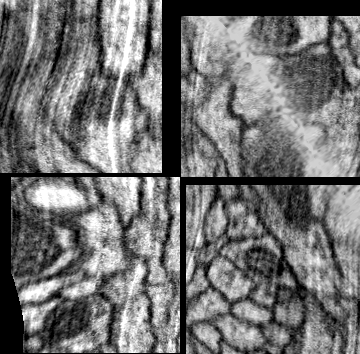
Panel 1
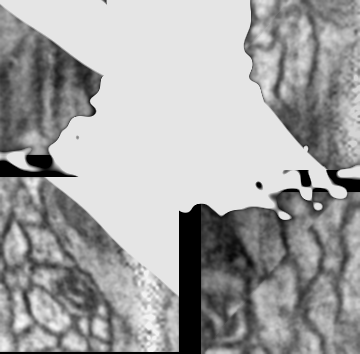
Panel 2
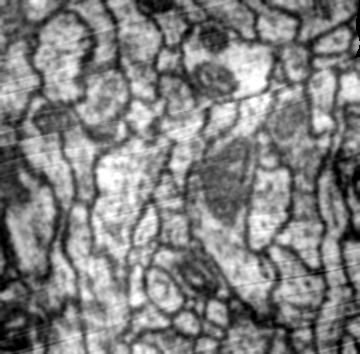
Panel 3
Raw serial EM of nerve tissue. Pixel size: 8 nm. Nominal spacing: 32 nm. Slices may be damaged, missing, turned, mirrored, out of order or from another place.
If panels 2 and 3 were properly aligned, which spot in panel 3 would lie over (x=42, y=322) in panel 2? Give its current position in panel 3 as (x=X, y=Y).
(x=157, y=302)

